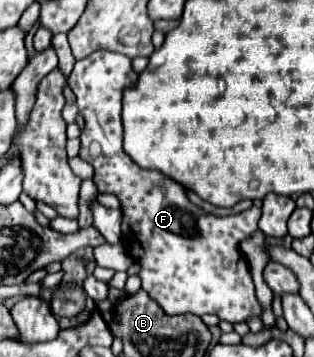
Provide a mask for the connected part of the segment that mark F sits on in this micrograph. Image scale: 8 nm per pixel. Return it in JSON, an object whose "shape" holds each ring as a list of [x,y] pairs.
{"shape":[[[98,50],[90,54],[88,58],[82,58],[76,62],[72,74],[68,76],[68,84],[72,92],[76,94],[76,104],[80,114],[86,120],[86,128],[80,136],[82,148],[80,158],[90,160],[90,164],[96,170],[94,182],[98,184],[100,192],[112,192],[118,196],[122,204],[122,246],[128,250],[128,254],[142,266],[140,278],[142,288],[166,310],[166,314],[216,314],[222,320],[228,322],[244,322],[250,316],[260,316],[262,308],[254,294],[252,276],[248,270],[248,262],[238,250],[240,240],[250,236],[250,218],[260,218],[260,208],[250,208],[238,214],[230,216],[214,216],[206,214],[202,208],[194,206],[182,186],[178,182],[170,182],[170,178],[162,178],[158,170],[142,170],[136,166],[136,162],[130,162],[130,156],[122,150],[122,92],[130,86],[134,86],[138,80],[138,74],[132,68],[132,60],[116,54],[116,52],[104,52]]]}

